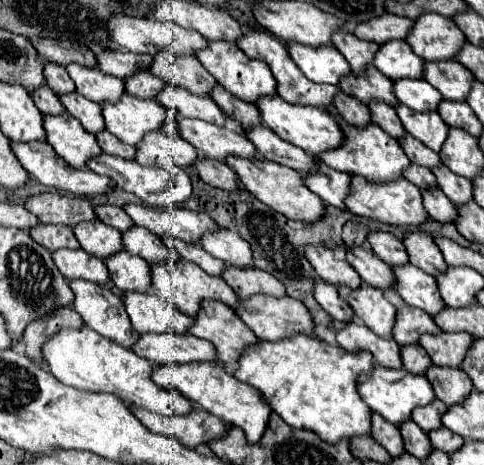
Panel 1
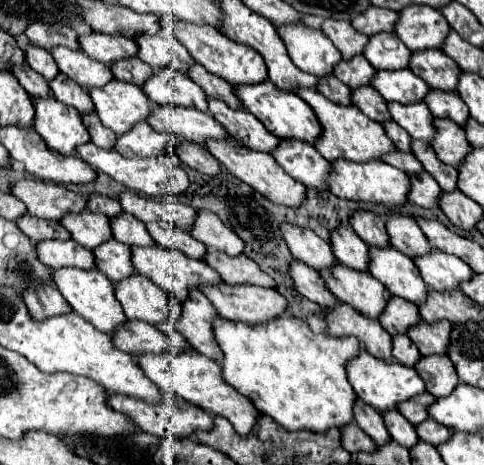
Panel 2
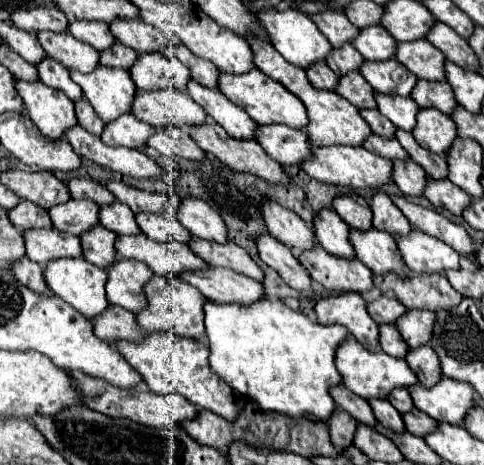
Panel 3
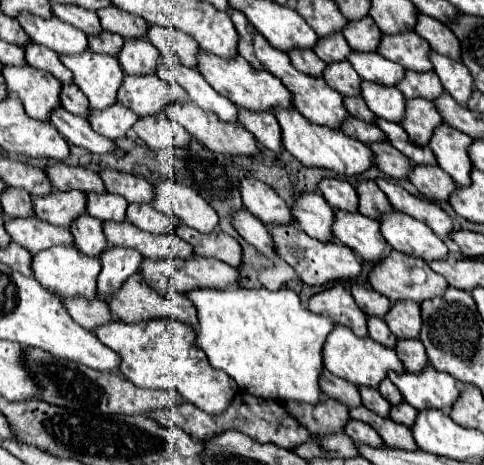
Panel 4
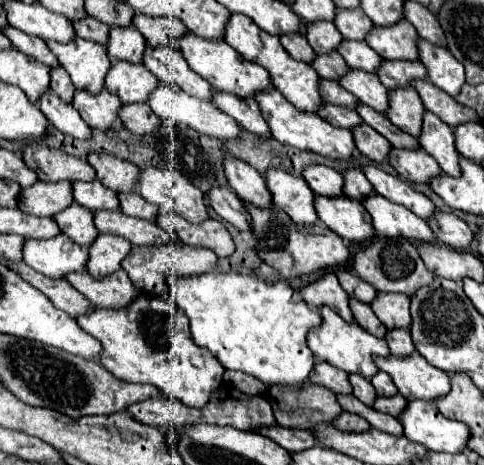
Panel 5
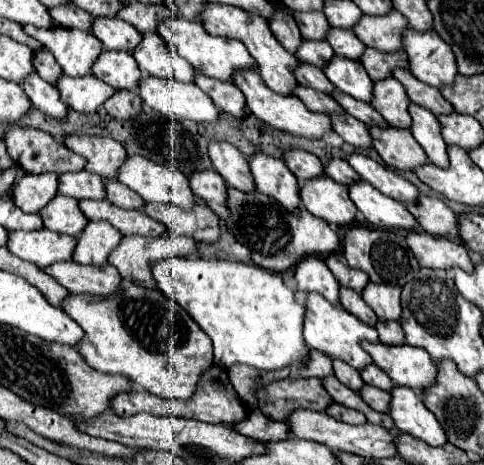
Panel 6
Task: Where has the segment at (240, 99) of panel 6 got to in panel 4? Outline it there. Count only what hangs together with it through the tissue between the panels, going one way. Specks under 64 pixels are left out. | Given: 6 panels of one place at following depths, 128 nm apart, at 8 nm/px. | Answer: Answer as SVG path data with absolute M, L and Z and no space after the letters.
M240 108L240 120L238 120L248 132L252 132L256 136L256 140L272 150L272 152L284 152L284 144L282 144L282 132L280 132L280 124L276 120L274 114L270 112L252 112L252 110L244 110Z

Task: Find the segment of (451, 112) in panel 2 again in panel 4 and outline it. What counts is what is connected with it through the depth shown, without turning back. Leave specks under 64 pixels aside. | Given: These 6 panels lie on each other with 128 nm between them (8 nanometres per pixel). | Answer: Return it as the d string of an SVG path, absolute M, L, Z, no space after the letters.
M408 70L404 80L398 84L398 90L408 98L426 98L426 100L436 100L436 96L440 98L444 94L444 86L440 84L438 76L434 72L412 72Z

